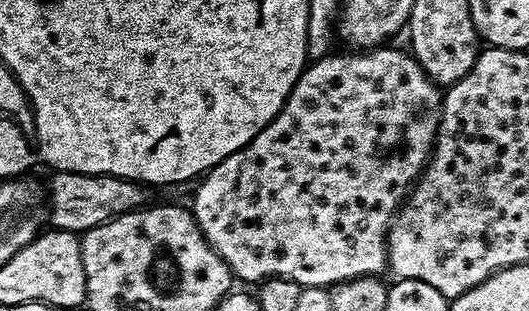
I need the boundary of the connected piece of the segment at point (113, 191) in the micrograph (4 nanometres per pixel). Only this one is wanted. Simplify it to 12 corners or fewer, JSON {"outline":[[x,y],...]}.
{"outline":[[58,171],[47,219],[84,233],[146,206],[135,179]]}

